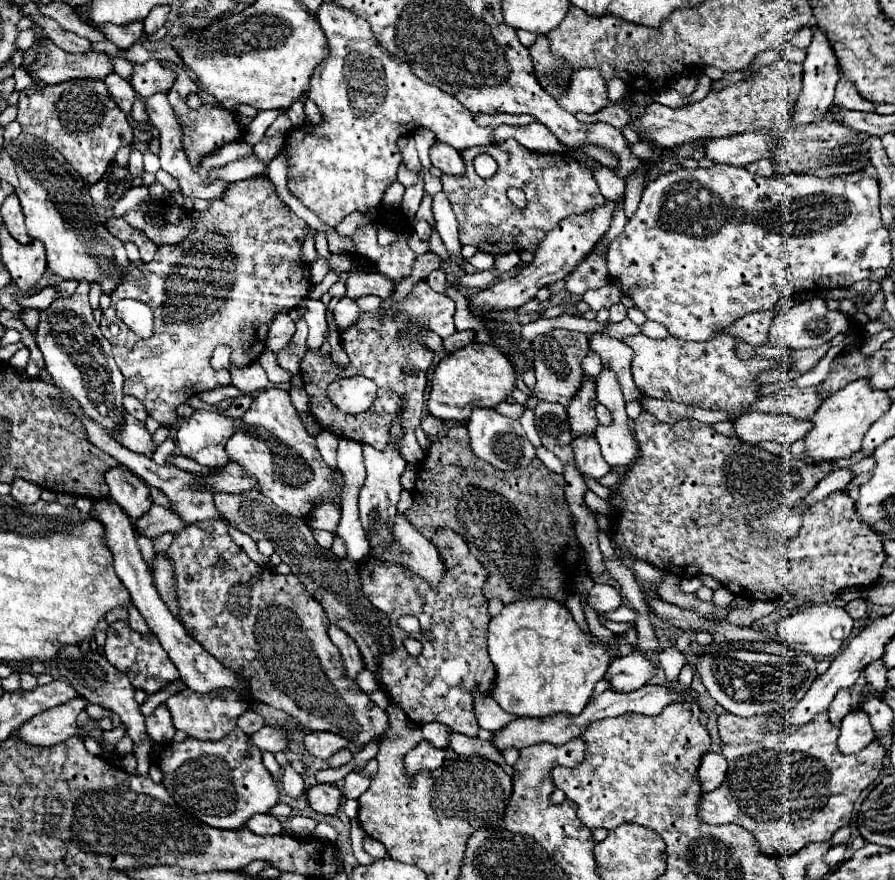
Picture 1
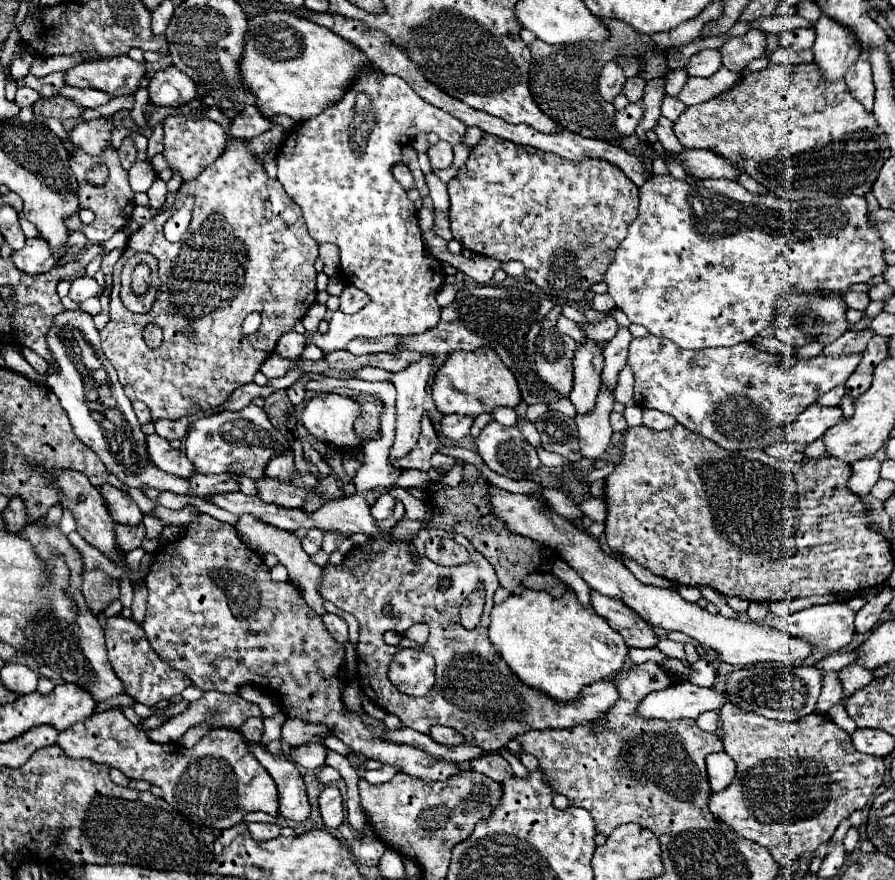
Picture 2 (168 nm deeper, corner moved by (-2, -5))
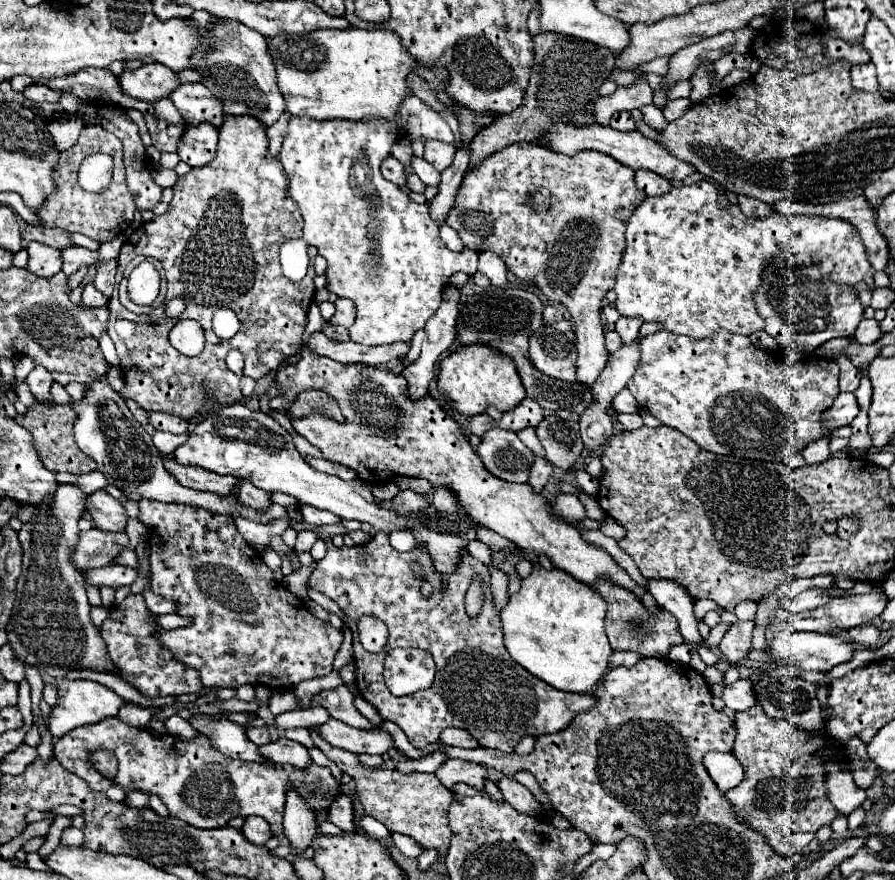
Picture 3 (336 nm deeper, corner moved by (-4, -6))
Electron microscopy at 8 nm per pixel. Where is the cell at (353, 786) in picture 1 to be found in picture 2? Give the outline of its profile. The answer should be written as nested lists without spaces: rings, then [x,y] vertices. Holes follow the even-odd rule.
[[[381,766],[379,770],[365,770],[365,780],[367,782],[371,782],[371,784],[383,784],[383,782],[387,782],[393,774],[397,774],[399,772],[399,768],[395,768],[395,766]]]

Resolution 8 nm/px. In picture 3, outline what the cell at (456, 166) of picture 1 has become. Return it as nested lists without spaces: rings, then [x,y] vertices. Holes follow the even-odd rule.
[[[425,141],[423,159],[427,159],[437,171],[445,171],[455,157],[455,145],[441,143],[441,141]]]

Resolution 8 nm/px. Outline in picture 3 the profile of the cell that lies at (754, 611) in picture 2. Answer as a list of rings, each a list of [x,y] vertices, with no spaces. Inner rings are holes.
[[[737,621],[729,633],[721,639],[719,651],[723,653],[721,663],[729,669],[733,663],[741,661],[751,651],[751,633],[755,623],[753,621]]]

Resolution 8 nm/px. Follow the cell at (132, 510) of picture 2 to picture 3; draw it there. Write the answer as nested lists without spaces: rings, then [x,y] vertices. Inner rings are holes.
[[[103,489],[87,497],[87,513],[101,531],[125,531],[127,515],[123,505]]]

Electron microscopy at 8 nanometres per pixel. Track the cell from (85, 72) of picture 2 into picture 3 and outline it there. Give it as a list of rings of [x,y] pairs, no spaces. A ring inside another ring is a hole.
[[[161,63],[141,65],[139,69],[123,71],[119,83],[127,95],[149,103],[169,97],[177,89],[177,85],[181,85],[177,73],[169,71],[169,67],[161,67]]]

